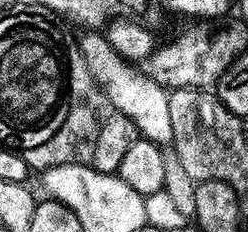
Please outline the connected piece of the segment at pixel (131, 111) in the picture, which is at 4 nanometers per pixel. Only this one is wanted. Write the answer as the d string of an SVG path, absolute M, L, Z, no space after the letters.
M105 34L88 36L82 43L80 55L90 67L90 74L98 80L99 87L114 102L116 109L120 109L135 123L135 130L143 138L163 149L174 145L175 126L172 124L171 107L166 107L170 100L166 88L143 75L137 66L118 55Z

